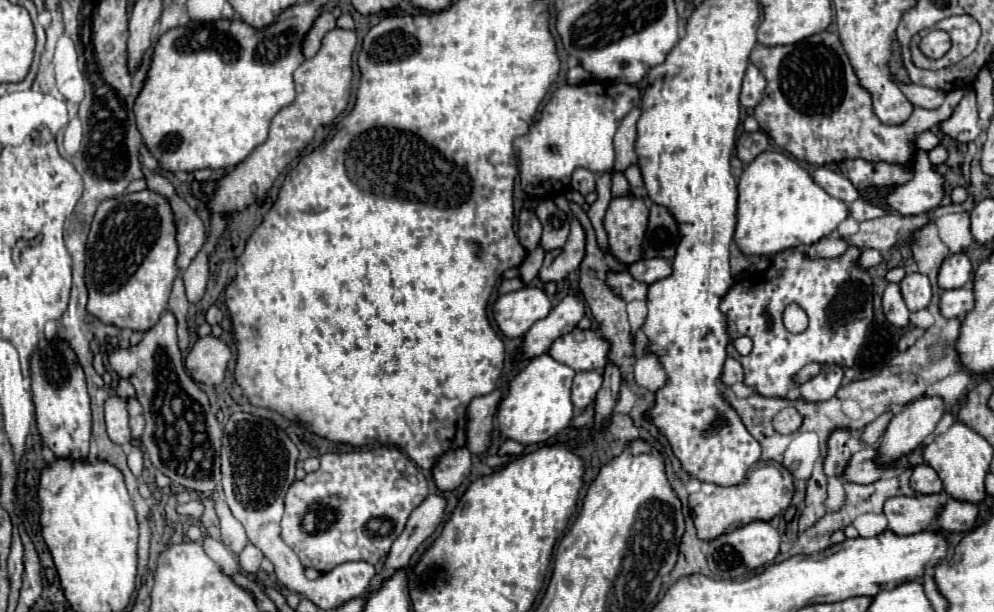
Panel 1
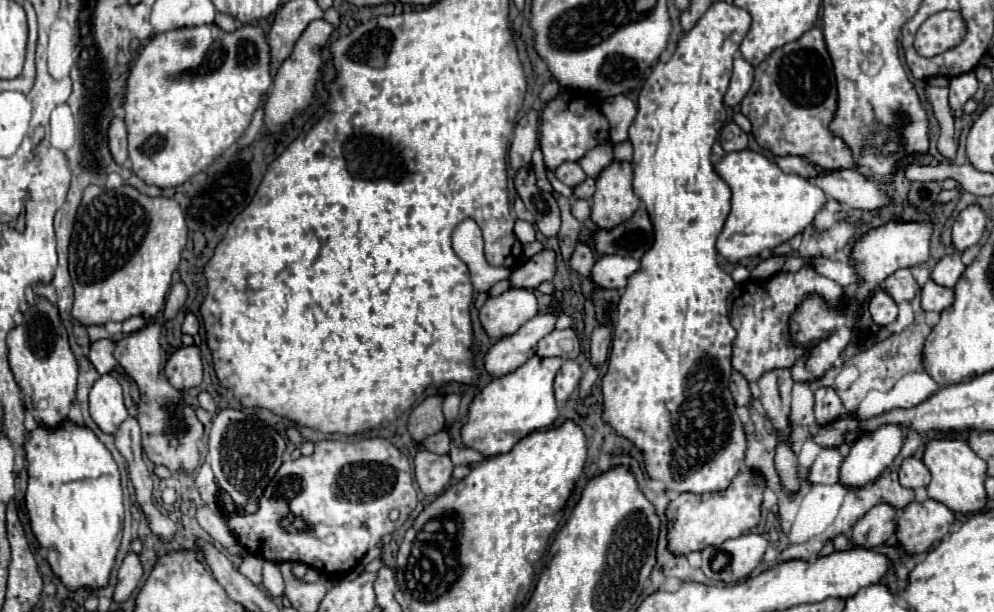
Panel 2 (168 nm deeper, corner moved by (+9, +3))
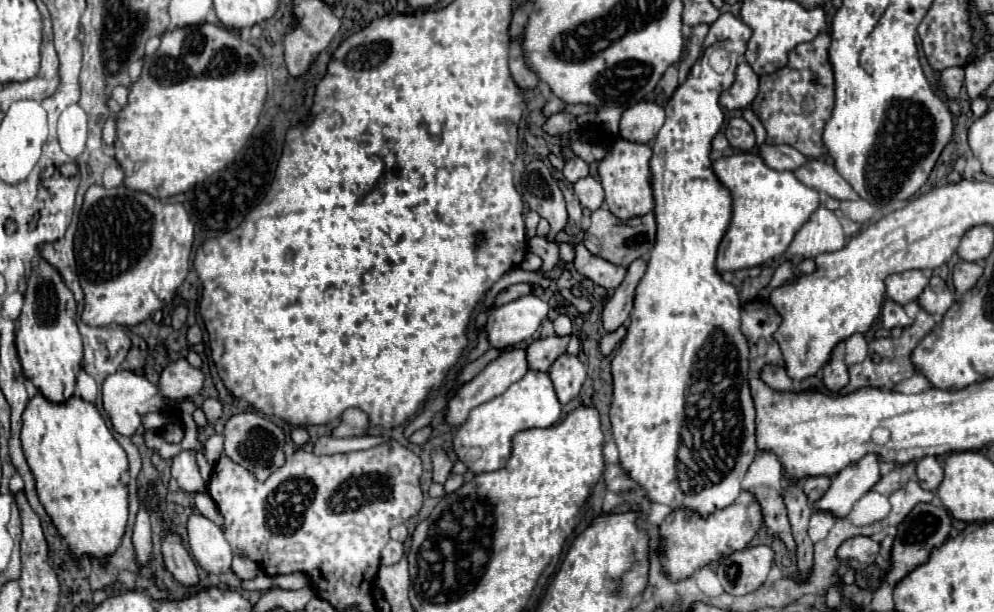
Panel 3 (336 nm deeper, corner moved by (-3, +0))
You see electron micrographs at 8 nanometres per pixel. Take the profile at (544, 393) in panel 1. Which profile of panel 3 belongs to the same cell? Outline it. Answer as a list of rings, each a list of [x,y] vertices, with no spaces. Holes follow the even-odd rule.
[[[529,371],[521,381],[513,383],[503,395],[475,407],[469,419],[455,435],[455,453],[473,473],[485,473],[507,465],[513,449],[513,437],[533,427],[551,427],[561,421],[561,403],[555,395],[553,381],[547,371]]]

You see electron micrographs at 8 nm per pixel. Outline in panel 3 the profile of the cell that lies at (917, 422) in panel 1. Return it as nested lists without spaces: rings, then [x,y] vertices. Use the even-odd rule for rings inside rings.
[[[875,453],[865,455],[861,461],[847,465],[839,475],[833,477],[829,491],[815,503],[821,509],[837,513],[837,517],[849,515],[853,505],[881,479],[881,459]]]

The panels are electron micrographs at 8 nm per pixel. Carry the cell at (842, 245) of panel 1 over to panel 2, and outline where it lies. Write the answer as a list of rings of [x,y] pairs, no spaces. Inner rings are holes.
[[[771,256],[767,260],[761,260],[753,272],[751,272],[751,278],[753,280],[767,280],[771,278],[775,272],[779,272],[783,268],[783,262],[785,262],[785,256]]]

